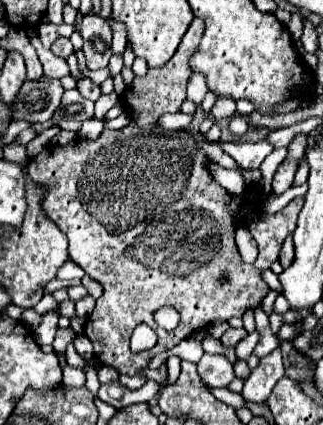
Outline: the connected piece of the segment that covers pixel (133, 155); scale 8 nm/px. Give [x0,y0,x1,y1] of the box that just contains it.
[27,17,303,375]

